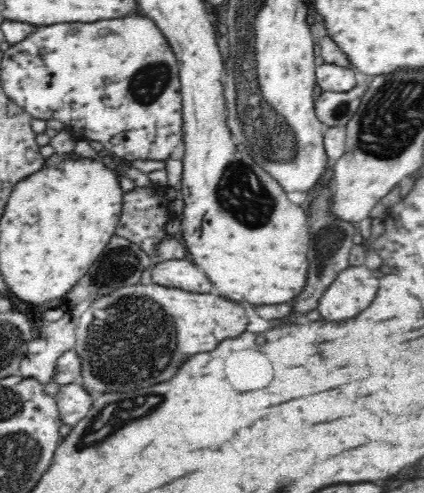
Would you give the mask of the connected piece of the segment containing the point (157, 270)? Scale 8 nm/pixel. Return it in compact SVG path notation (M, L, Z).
M189 258L164 260L154 265L152 283L161 287L180 288L186 292L212 292L212 281Z

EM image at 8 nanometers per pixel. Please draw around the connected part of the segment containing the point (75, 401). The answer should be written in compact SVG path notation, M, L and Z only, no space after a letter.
M79 382L61 386L55 395L55 401L59 408L61 424L65 424L71 430L89 412L94 401L92 396Z

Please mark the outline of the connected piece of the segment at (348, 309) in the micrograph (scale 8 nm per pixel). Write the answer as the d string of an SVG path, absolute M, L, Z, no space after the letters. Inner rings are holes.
M365 265L349 266L320 297L317 311L328 322L340 322L358 316L374 300L378 278Z

